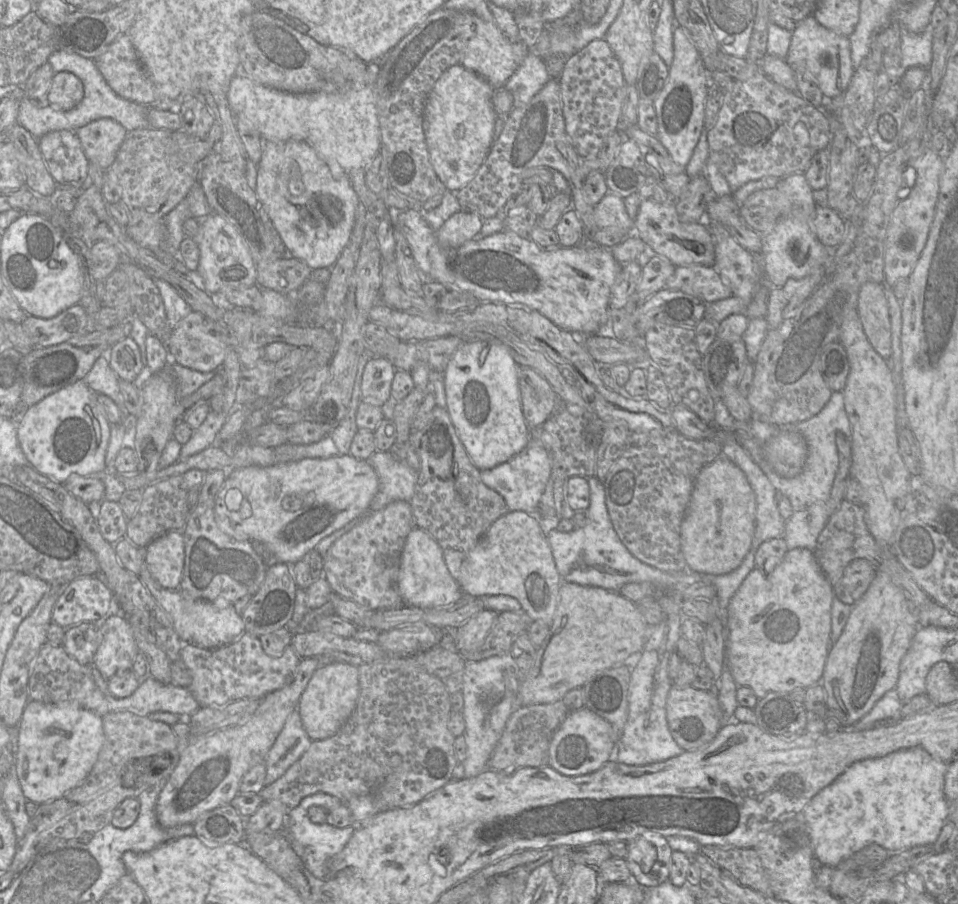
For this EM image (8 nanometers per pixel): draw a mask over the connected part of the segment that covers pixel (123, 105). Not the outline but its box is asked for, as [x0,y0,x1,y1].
[17,51,182,139]

